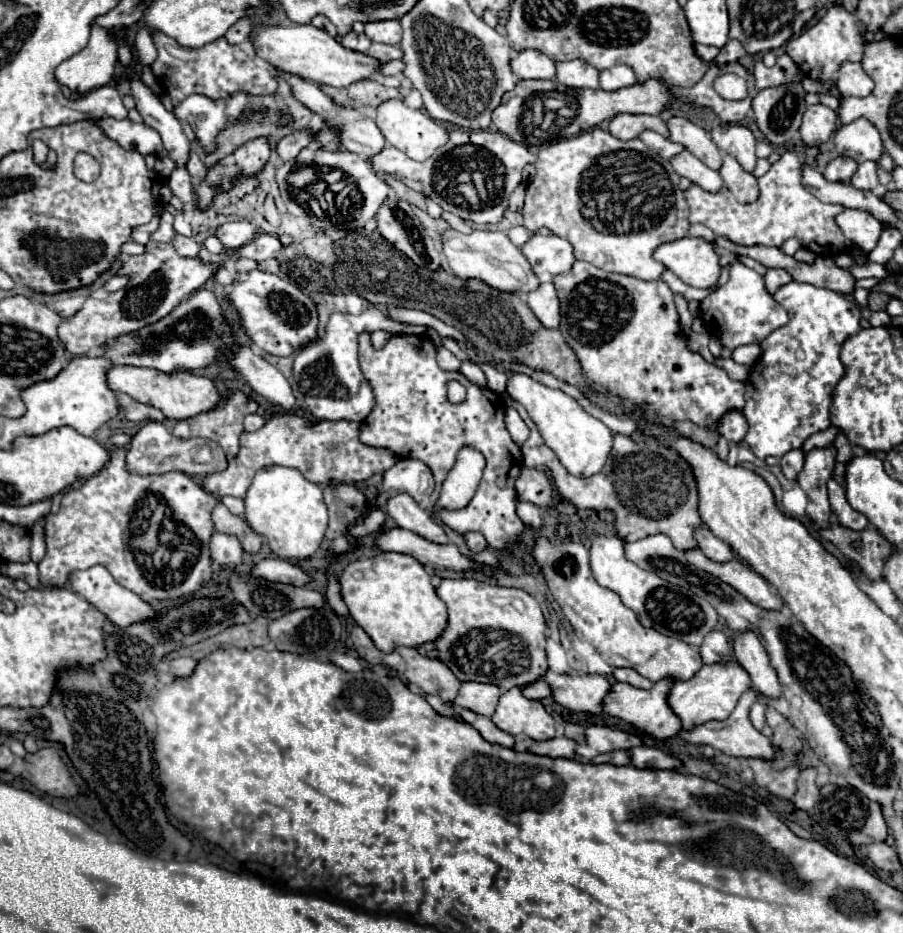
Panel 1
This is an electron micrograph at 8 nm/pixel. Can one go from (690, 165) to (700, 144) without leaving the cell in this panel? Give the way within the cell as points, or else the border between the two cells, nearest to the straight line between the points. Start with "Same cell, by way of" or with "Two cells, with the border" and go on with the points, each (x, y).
Two cells, with the border (685, 149), (688, 149), (711, 169), (718, 170)

